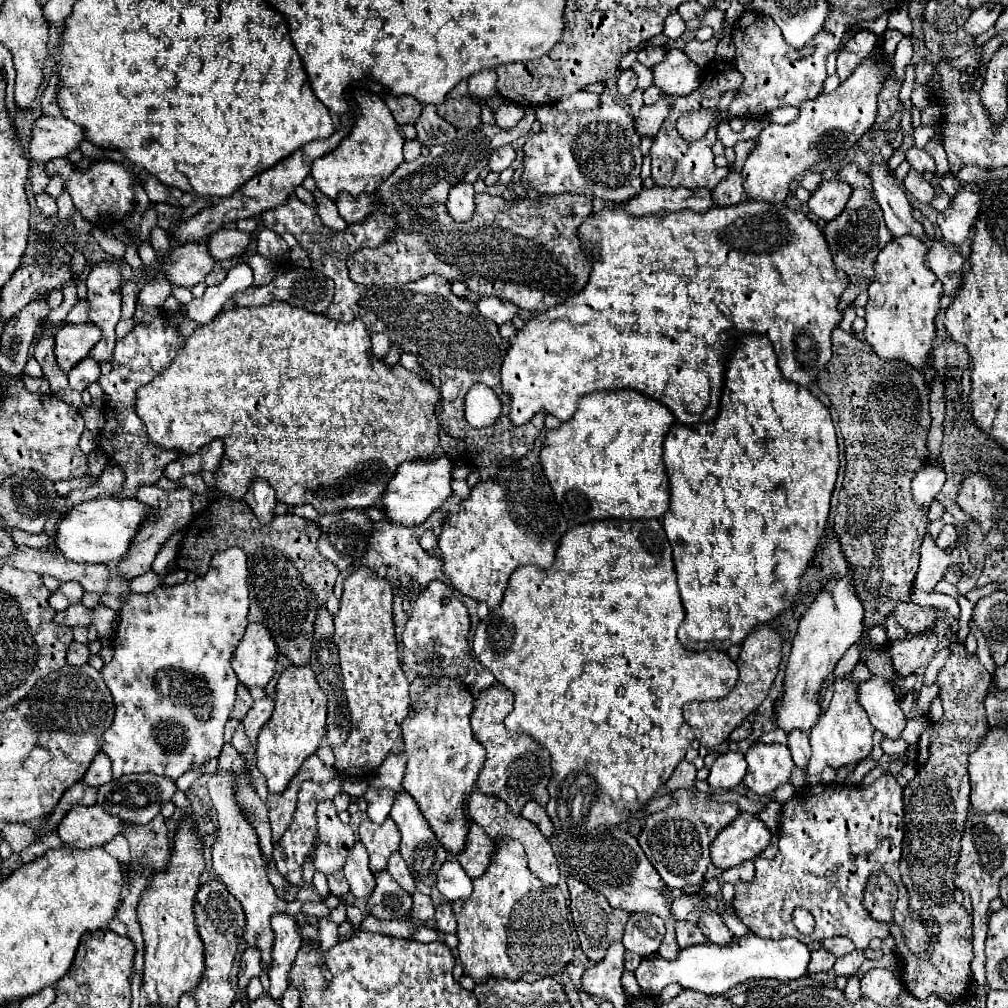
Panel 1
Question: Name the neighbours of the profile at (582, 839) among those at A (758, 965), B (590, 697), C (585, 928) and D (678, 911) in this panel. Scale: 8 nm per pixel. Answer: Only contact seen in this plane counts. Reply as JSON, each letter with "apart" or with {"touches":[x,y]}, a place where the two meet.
{"A":{"touches":[692,945]},"B":{"touches":[590,827]},"C":{"touches":[599,892]},"D":{"touches":[673,915]}}

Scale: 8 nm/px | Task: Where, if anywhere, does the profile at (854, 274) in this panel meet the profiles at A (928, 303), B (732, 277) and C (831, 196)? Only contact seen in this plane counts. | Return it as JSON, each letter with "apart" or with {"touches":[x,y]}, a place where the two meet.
{"A":{"touches":[874,263]},"B":{"touches":[837,269]},"C":{"touches":[846,201]}}

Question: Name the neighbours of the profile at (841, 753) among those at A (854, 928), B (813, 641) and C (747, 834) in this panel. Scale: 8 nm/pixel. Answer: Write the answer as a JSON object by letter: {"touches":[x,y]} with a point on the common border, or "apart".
{"A":{"touches":[814,784]},"B":{"touches":[815,723]},"C":"apart"}

